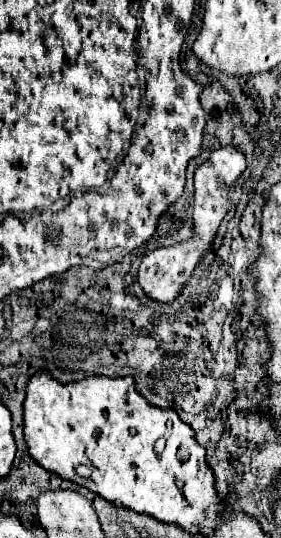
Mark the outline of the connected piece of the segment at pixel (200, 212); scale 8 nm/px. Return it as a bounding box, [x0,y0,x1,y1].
[137,144,247,304]

